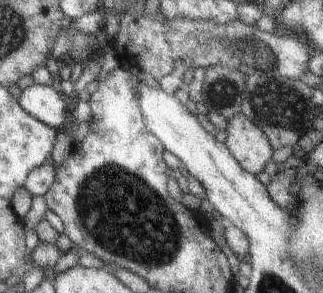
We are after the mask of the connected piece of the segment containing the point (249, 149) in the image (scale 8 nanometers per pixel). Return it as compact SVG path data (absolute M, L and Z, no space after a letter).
M238 112L229 120L225 137L222 139L236 162L246 172L257 175L272 161L274 149L266 134L242 112Z

